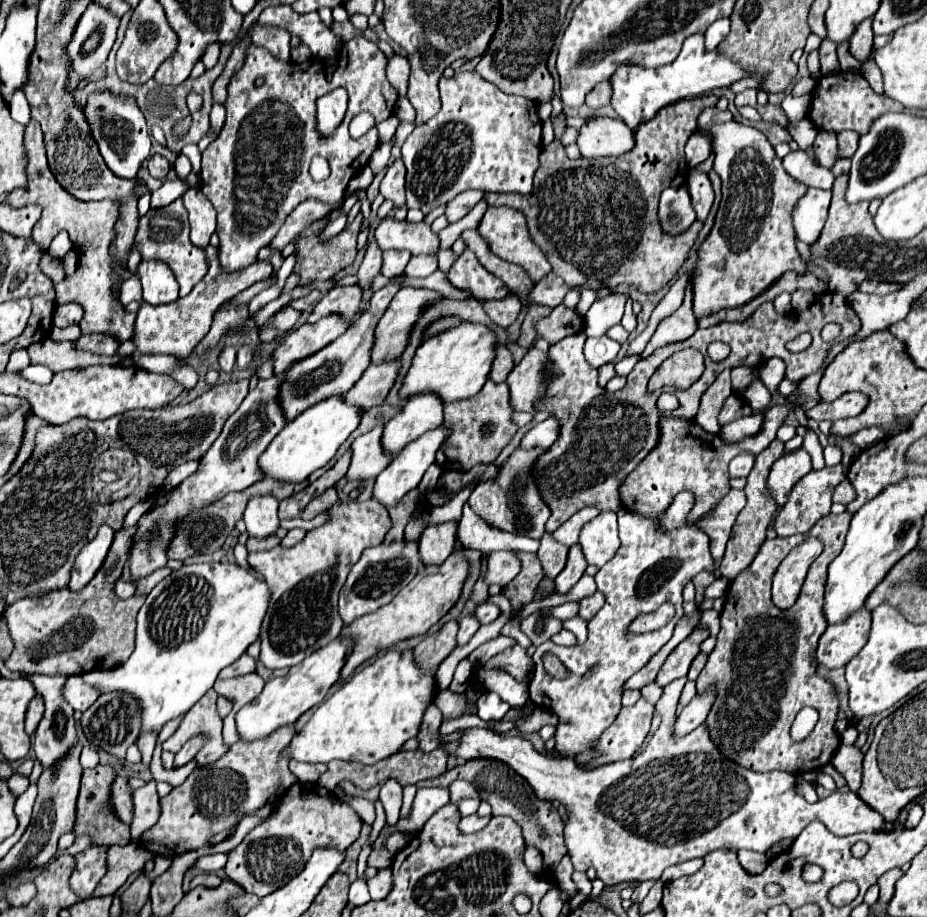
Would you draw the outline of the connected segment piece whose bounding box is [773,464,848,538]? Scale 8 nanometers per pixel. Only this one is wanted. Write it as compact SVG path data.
M842 464L833 467L824 467L821 470L811 470L805 474L793 490L787 494L787 502L779 508L775 516L775 532L777 536L793 536L793 534L805 534L809 528L819 520L830 513L832 506L832 494L834 488L846 478L848 468Z

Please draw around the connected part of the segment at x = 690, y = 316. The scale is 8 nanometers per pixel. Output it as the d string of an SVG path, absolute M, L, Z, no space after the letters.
M691 280L685 288L685 298L683 304L667 318L663 318L655 330L655 334L651 336L651 340L647 342L641 358L647 358L649 354L653 354L657 348L669 344L669 342L677 342L677 340L685 340L695 332L695 314L691 310Z

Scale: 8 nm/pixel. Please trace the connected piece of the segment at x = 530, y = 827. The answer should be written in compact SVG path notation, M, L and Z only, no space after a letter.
M489 758L467 760L463 766L455 766L441 776L417 782L417 788L449 786L457 778L469 780L479 790L479 798L491 804L493 814L511 816L523 830L525 846L533 846L543 854L545 872L555 870L555 866L561 862L563 854L567 852L567 846L565 846L565 840L563 840L563 822L559 820L557 808L551 802L539 802L539 798L535 798L531 794L531 786L527 786L527 782L523 782L523 778L519 778L519 774L515 774L509 766L503 766L503 762L495 762L495 760L489 760Z

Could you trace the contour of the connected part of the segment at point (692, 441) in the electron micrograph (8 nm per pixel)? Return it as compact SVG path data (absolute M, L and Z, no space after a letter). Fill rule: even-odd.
M771 406L765 416L761 430L755 436L747 436L739 442L725 442L719 434L711 434L703 430L693 418L677 418L677 416L661 416L659 420L659 442L643 462L639 462L639 468L635 468L619 488L619 496L623 506L627 510L637 512L637 514L663 514L667 506L671 506L675 494L687 490L695 494L695 506L691 508L691 522L701 518L705 512L709 512L729 490L729 474L727 474L727 464L731 458L735 458L741 452L751 452L759 454L763 452L769 442L775 438L777 428L783 424L785 416L789 414L789 406Z

